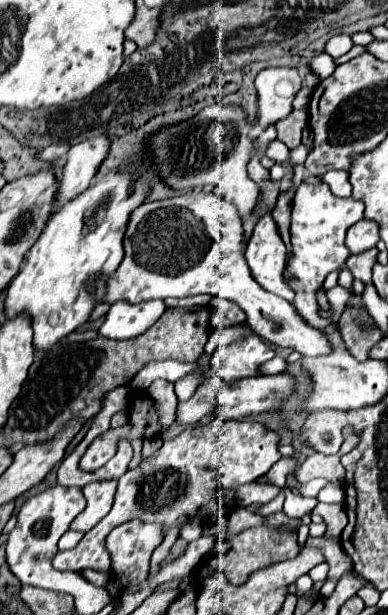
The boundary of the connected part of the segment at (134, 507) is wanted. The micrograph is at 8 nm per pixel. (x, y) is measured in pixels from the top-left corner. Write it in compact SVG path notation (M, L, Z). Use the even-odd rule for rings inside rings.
M213 421L201 427L187 427L175 439L163 441L161 449L157 449L151 457L143 459L139 467L127 471L119 479L115 501L107 517L103 517L89 533L85 533L85 537L79 541L75 549L63 553L59 551L53 557L53 567L59 571L79 571L89 567L111 575L113 569L109 551L105 547L105 539L115 527L131 519L141 519L147 523L157 521L163 525L163 535L171 531L179 517L185 517L179 529L189 525L209 525L217 517L217 497L225 493L233 495L235 487L257 481L271 469L273 463L281 459L279 439L281 437L277 431L255 421ZM221 463L227 465L227 473L221 471Z

